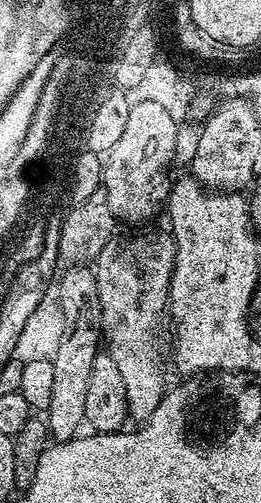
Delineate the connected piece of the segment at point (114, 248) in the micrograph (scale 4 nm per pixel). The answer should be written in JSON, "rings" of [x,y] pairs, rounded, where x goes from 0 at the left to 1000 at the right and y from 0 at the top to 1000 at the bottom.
{"rings":[[[628,461],[525,463],[467,479],[414,479],[364,521],[395,686],[433,704],[487,761],[494,825],[525,841],[552,841],[594,825],[594,809],[609,809],[640,779],[617,702],[602,696],[602,644],[648,602],[648,557],[678,493],[659,461]]]}

